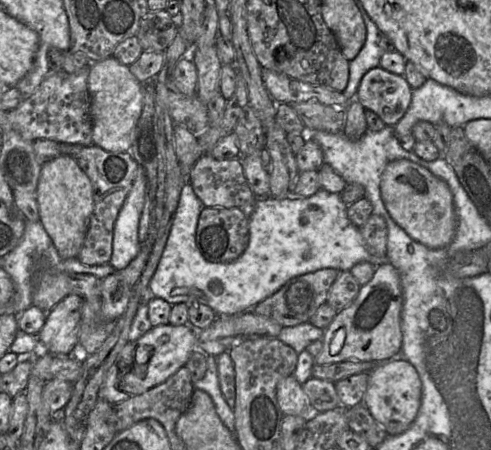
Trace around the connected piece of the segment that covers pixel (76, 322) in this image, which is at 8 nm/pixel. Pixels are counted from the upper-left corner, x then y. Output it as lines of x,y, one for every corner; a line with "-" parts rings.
70,294
46,313
38,339
50,353
69,355
74,350
79,340
83,302
81,296

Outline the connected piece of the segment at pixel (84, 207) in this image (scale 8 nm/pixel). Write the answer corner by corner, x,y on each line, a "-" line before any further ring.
61,154
42,164
36,200
40,221
52,239
61,258
77,257
94,207
91,181
70,155

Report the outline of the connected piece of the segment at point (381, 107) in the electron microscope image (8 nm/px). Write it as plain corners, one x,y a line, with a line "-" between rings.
378,66
363,76
355,98
366,110
376,113
387,126
395,126
411,103
412,88
403,75
394,74

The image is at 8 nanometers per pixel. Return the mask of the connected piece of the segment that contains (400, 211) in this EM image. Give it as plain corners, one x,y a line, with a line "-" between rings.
398,159
385,167
380,191
390,216
413,240
431,249
447,248
452,243
457,219
453,196
444,180
410,160

